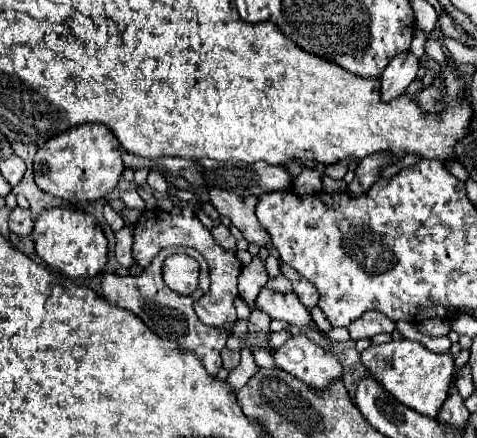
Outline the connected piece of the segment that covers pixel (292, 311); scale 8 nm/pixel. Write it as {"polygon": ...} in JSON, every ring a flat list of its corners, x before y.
{"polygon":[[262,288,256,298,256,304,270,318,284,320,296,328,310,328,310,330,316,328,310,312,304,308,304,304,298,300,298,296,294,292,284,294,284,292,274,292,274,290]]}

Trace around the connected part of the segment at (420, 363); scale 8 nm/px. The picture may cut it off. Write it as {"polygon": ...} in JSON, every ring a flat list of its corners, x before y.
{"polygon":[[390,340,386,344,372,344,362,352,362,364,386,392,390,392,398,402,422,412,424,416,436,418,442,402,446,400,448,386,454,374,454,358,450,354,434,354,416,340]]}

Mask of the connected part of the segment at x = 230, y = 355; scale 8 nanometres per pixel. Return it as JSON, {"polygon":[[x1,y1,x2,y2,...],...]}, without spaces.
{"polygon":[[224,348,220,354,222,354,224,368,226,368,228,372,232,372,234,368,238,368,238,364,240,364,240,356,238,356,236,350,228,350,228,348]]}

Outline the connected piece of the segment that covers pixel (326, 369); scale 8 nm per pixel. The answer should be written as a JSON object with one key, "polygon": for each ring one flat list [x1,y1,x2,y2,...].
{"polygon":[[294,334,280,348,272,352,274,364,312,388,324,388,330,380,342,376,340,362,310,342,306,336]]}

